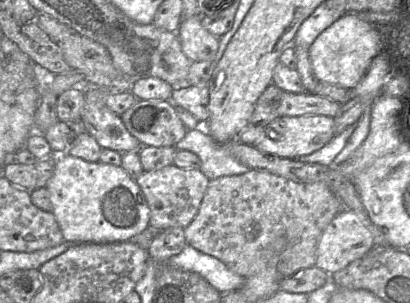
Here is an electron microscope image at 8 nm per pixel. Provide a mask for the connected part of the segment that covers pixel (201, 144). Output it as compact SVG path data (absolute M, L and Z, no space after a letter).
M201 126L187 129L174 147L195 153L199 158L198 168L209 180L243 174L250 169L230 154L228 145L217 143Z

